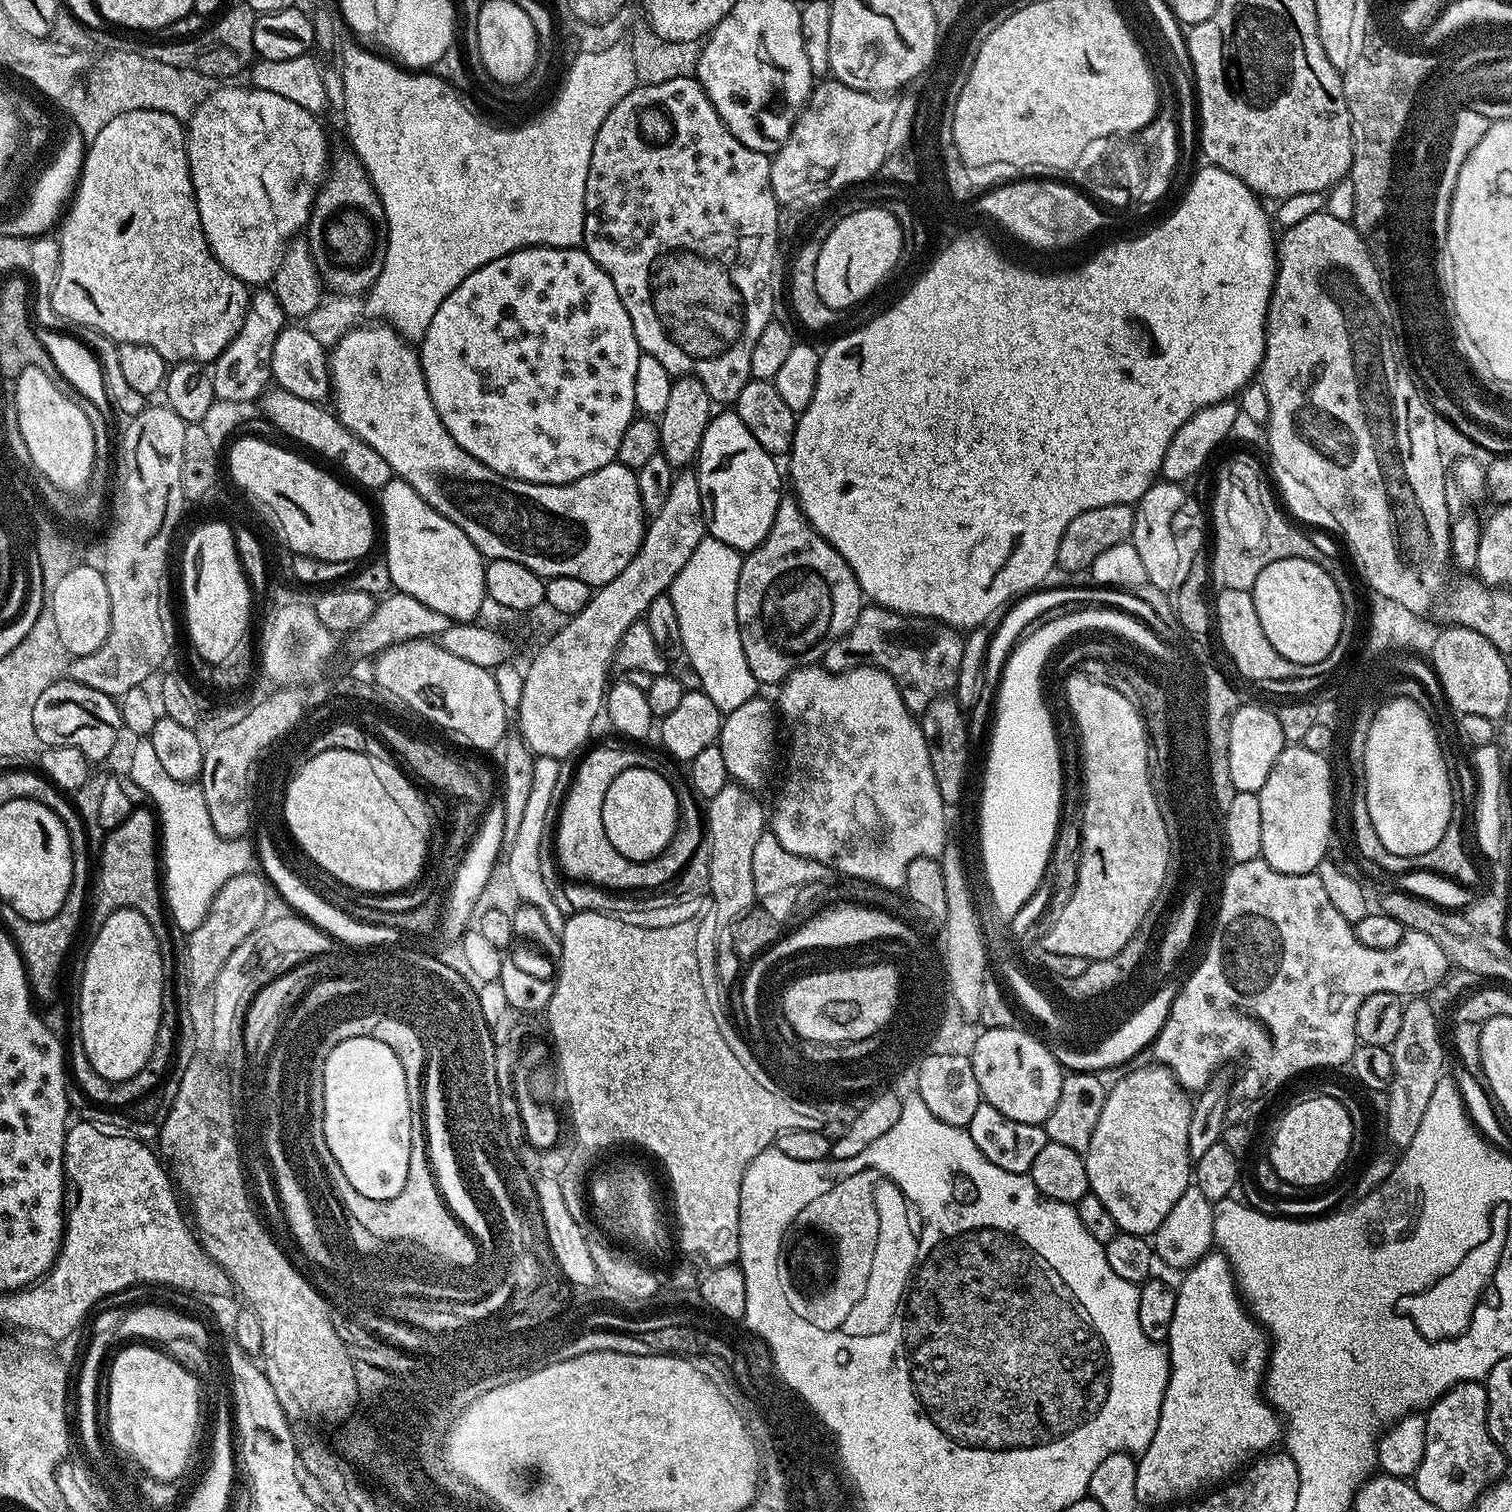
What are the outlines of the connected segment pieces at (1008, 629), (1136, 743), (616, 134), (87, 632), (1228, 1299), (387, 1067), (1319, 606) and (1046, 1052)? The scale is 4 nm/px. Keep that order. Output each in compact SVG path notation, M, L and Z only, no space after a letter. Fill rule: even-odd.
M1045 587L1043 590L1033 590L1019 597L1019 599L999 617L999 620L1001 619L1000 625L997 626L996 632L994 628L994 631L991 633L988 641L988 656L984 659L985 685L990 686L991 684L991 686L996 686L1000 683L1000 676L1003 674L1004 664L1007 662L1009 656L1012 655L1012 649L1020 643L1021 637L1023 637L1041 618L1047 617L1057 610L1063 610L1067 613L1076 612L1085 608L1098 608L1104 605L1116 606L1121 603L1121 593L1116 590L1104 591L1097 590L1095 587L1092 587L1093 589L1047 588L1048 587ZM1095 590L1100 592L1095 592Z
M1079 670L1073 671L1065 680L1068 681L1064 684L1064 696L1068 699L1068 708L1072 711L1073 718L1076 719L1077 730L1080 731L1080 734L1078 733L1078 741L1079 751L1082 753L1084 824L1080 830L1079 868L1076 871L1076 885L1073 886L1071 895L1063 901L1064 909L1057 914L1056 921L1049 926L1048 933L1044 936L1042 948L1045 952L1073 956L1074 958L1086 958L1091 962L1108 959L1112 955L1118 954L1134 938L1135 932L1139 930L1140 924L1147 916L1147 911L1153 906L1155 898L1158 897L1159 891L1162 890L1163 880L1167 874L1169 844L1166 826L1154 796L1154 790L1151 789L1148 779L1144 778L1144 773L1148 771L1147 750L1149 745L1147 734L1144 732L1143 720L1139 716L1139 710L1129 702L1119 687L1111 688L1110 685L1103 684L1100 680L1091 680L1084 672L1079 672Z
M695 75L682 78L670 78L670 82L657 84L640 84L632 89L610 114L606 114L606 122L598 126L598 134L594 138L594 150L590 154L590 170L586 174L586 198L584 199L584 242L583 249L606 270L610 282L614 282L614 290L618 290L618 298L622 298L622 306L626 306L626 314L630 314L630 326L634 326L634 338L638 338L641 353L653 355L673 377L696 376L702 386L706 386L706 394L717 405L735 405L738 394L742 394L742 386L752 379L750 370L750 354L754 354L754 346L758 342L762 330L773 323L771 294L771 271L778 257L776 244L781 243L778 230L778 214L781 205L774 198L774 190L770 182L771 159L758 150L750 150L722 122L718 110L710 102L704 87Z
M76 562L72 570L66 570L54 591L55 623L58 638L66 646L69 657L94 654L106 642L110 634L110 590L106 590L106 578L99 567Z
M1212 1250L1183 1276L1184 1281L1176 1288L1174 1322L1170 1322L1166 1341L1168 1385L1162 1398L1158 1430L1154 1430L1150 1446L1136 1460L1136 1498L1141 1505L1171 1506L1187 1501L1227 1481L1253 1458L1275 1449L1282 1440L1281 1417L1262 1391L1264 1374L1268 1371L1270 1337L1249 1313L1228 1260L1223 1252Z
M350 1038L330 1051L325 1066L324 1130L326 1145L334 1154L356 1196L376 1200L394 1198L406 1185L410 1150L414 1146L414 1110L406 1090L406 1074L398 1054L382 1038Z
M1302 558L1272 560L1266 570L1258 574L1251 593L1262 631L1282 658L1290 658L1290 662L1296 664L1314 664L1333 655L1342 633L1342 594L1338 594L1334 578L1330 578L1322 566Z
M1020 1026L1006 1029L985 1028L970 1048L974 1078L978 1078L983 1103L1002 1110L1014 1122L1043 1125L1044 1119L1058 1102L1065 1073L1039 1035L1023 1032Z

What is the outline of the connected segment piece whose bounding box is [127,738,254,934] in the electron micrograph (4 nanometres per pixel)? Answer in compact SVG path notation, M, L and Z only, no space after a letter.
M137 739L133 750L132 769L127 777L135 789L140 788L156 803L162 829L162 896L171 923L187 934L202 926L218 890L230 878L253 867L254 848L247 839L224 839L215 832L201 785L174 779L166 773L162 762L155 757L151 739Z

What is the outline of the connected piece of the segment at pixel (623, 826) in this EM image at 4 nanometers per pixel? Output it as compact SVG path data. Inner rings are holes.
M651 766L622 770L622 774L610 782L610 790L606 790L602 819L606 835L618 853L632 860L653 859L666 850L680 822L673 781L668 781Z

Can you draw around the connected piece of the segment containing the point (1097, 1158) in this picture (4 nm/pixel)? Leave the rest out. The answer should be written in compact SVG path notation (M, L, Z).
M1155 1062L1126 1073L1116 1085L1108 1088L1098 1126L1094 1126L1094 1138L1090 1138L1090 1146L1083 1157L1088 1187L1095 1196L1102 1198L1102 1206L1110 1210L1119 1231L1151 1237L1162 1226L1171 1207L1188 1189L1194 1176L1188 1155L1192 1106L1189 1093L1176 1081L1172 1071Z

